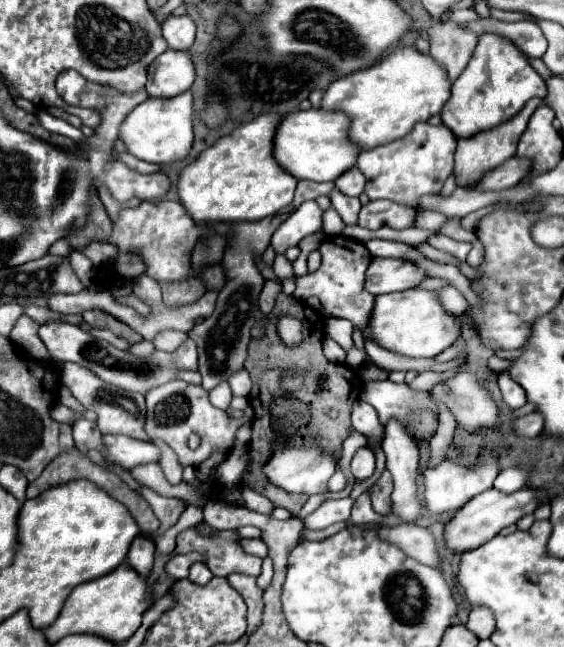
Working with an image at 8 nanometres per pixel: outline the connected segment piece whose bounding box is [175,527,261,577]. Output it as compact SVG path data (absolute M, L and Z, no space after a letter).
M197 527L185 529L177 535L175 551L201 553L213 575L227 577L231 573L245 573L257 577L261 573L261 557L243 551L237 531L215 531L213 535L203 535Z

